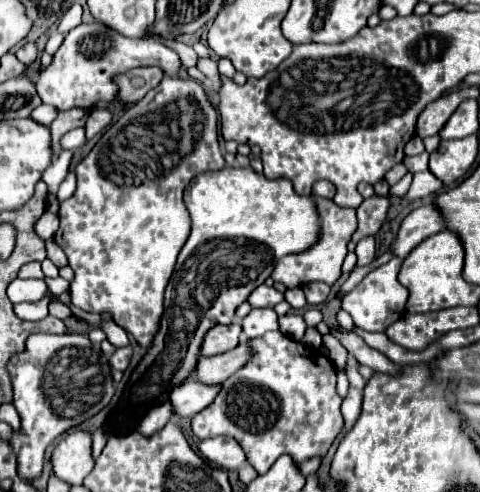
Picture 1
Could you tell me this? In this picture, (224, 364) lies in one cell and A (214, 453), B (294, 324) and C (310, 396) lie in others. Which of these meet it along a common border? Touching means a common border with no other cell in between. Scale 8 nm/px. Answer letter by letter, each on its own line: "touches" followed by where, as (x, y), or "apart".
A: apart
B: apart
C: touches (242, 366)

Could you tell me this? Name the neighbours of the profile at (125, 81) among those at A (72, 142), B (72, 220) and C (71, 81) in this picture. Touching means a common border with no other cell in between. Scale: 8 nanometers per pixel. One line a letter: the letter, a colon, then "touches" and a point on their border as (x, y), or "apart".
A: apart
B: touches (147, 93)
C: touches (134, 68)

